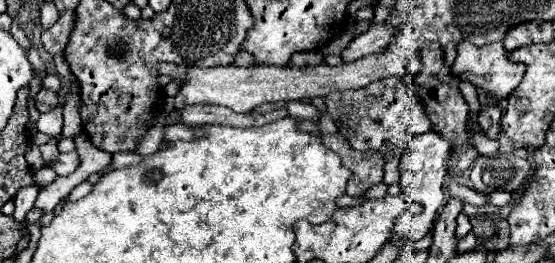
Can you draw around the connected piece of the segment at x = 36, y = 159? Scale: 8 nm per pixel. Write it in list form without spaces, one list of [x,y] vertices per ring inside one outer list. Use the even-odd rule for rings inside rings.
[[[30,145],[30,149],[26,151],[26,161],[28,161],[28,165],[30,165],[32,171],[46,167],[46,163],[44,163],[44,159],[40,155],[40,149],[36,145]]]

